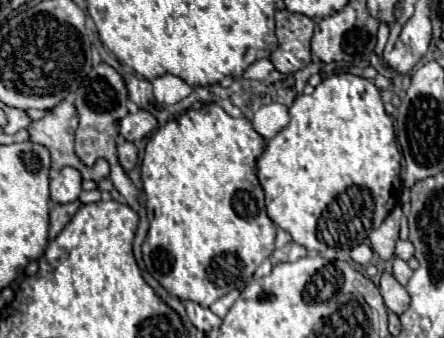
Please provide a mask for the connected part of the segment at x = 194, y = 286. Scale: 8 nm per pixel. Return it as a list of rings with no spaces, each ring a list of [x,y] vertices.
[[[215,102],[171,118],[149,138],[141,162],[147,218],[151,222],[143,242],[143,262],[147,272],[173,296],[211,306],[231,290],[241,290],[251,280],[255,268],[271,256],[277,226],[265,212],[263,188],[257,178],[257,158],[263,154],[263,148],[265,138],[253,130],[245,116],[233,118]]]

